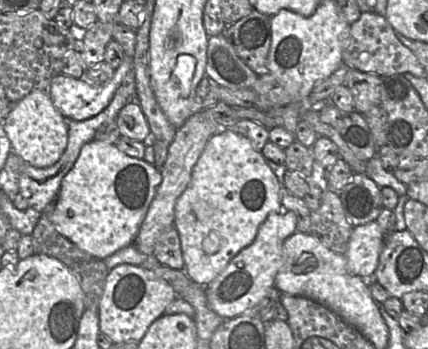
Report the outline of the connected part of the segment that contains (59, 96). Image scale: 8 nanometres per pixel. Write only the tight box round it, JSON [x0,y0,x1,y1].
[49,57,133,120]

